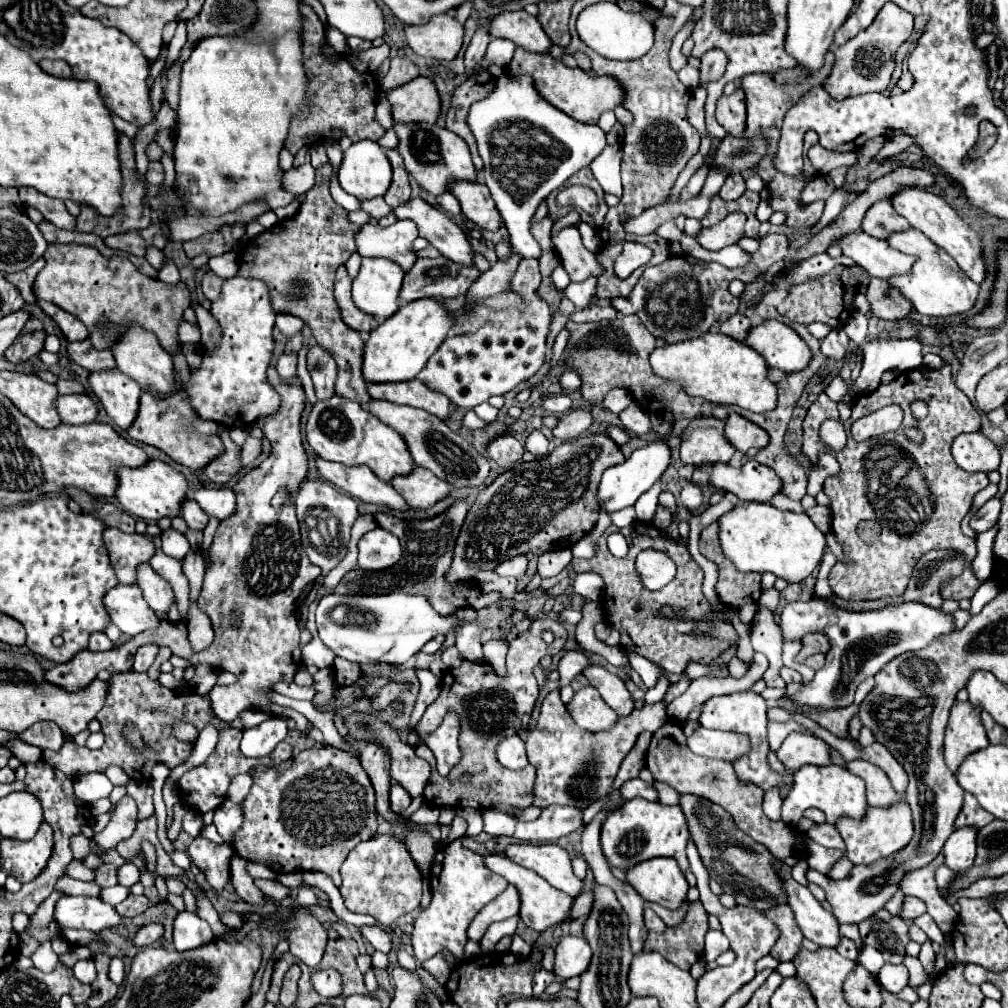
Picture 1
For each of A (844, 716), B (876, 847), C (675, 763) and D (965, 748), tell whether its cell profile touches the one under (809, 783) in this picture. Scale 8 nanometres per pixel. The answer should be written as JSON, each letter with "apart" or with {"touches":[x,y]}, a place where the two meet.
{"A":"apart","B":{"touches":[852,818]},"C":{"touches":[787,823]},"D":"apart"}

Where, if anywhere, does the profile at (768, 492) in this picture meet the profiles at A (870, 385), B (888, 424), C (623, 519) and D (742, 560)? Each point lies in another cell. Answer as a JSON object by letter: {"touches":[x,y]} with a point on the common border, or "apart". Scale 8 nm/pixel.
{"A":"apart","B":"apart","C":"apart","D":{"touches":[756,501]}}

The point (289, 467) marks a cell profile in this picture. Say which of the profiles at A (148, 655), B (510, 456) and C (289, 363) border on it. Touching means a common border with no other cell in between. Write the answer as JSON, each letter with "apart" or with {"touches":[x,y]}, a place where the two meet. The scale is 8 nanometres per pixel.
{"A":{"touches":[138,648]},"B":"apart","C":{"touches":[283,377]}}

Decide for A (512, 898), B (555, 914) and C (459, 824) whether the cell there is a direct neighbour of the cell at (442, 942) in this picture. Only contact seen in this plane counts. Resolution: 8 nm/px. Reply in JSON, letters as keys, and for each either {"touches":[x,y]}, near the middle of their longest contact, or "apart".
{"A":{"touches":[482,908]},"B":{"touches":[493,871]},"C":{"touches":[451,842]}}

